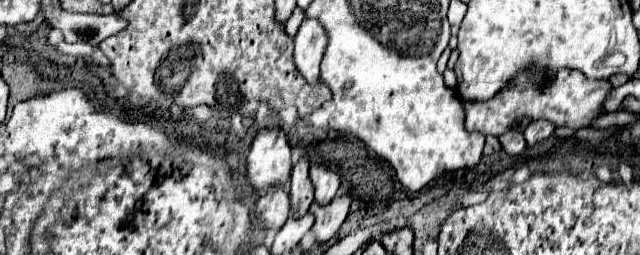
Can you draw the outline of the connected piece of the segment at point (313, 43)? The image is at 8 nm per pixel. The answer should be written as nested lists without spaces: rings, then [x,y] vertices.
[[[306,18],[294,38],[294,62],[310,84],[320,78],[320,62],[326,52],[326,44],[328,36],[324,26],[314,18]]]

